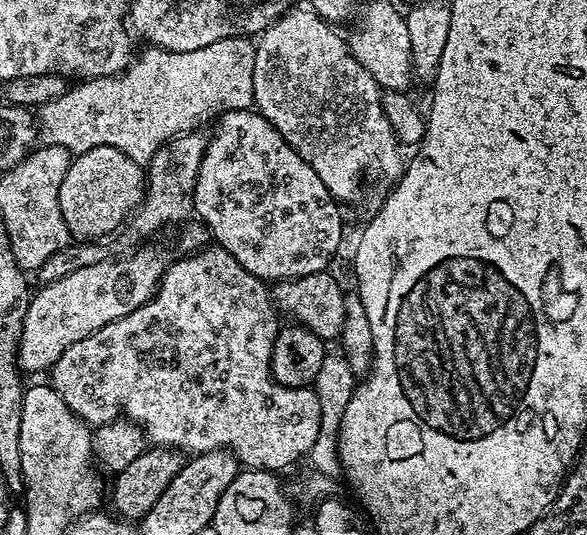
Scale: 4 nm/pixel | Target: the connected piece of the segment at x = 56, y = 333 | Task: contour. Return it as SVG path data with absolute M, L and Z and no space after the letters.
M140 250L128 259L120 258L117 262L102 260L98 264L70 272L70 276L62 276L62 280L41 285L41 290L31 295L22 324L18 343L18 365L21 371L28 373L29 370L32 374L38 373L39 370L51 371L53 364L59 360L62 352L66 352L66 348L70 348L70 344L78 344L78 340L86 340L86 336L98 332L98 328L106 328L106 324L142 308L142 304L150 301L155 294L165 269L166 261L164 262L158 251Z

